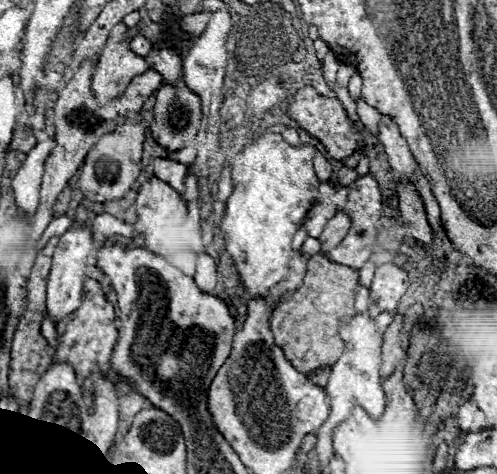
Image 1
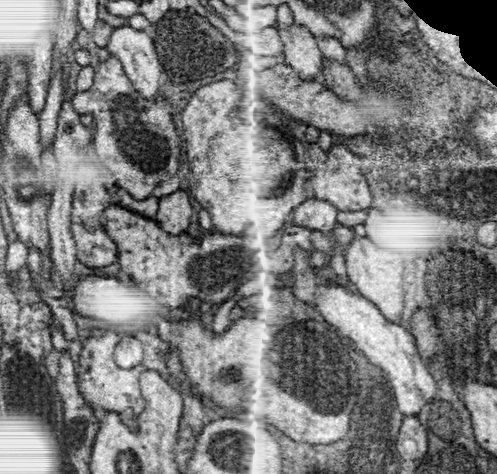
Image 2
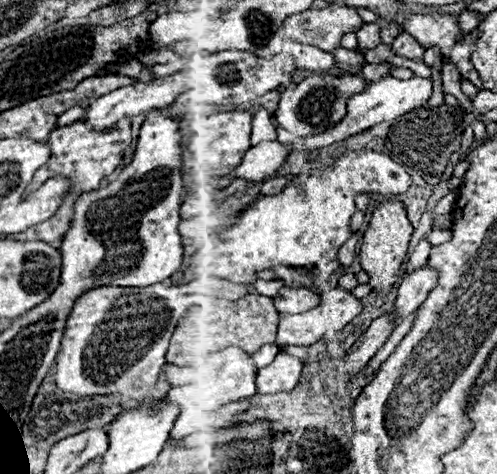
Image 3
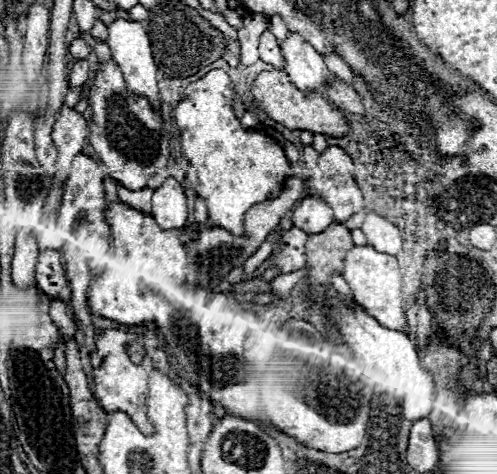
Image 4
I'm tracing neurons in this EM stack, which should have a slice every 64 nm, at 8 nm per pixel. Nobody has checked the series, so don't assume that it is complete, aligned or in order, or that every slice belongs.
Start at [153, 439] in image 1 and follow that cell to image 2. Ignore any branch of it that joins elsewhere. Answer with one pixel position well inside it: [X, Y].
[237, 472]

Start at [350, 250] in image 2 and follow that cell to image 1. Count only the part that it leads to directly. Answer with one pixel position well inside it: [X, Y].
[354, 379]

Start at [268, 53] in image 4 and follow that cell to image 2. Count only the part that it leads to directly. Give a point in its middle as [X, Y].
[270, 42]

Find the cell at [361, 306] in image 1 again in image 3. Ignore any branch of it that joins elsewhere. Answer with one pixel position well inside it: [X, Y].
[264, 356]

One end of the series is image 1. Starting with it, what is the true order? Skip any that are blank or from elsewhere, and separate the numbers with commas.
1, 3, 4, 2

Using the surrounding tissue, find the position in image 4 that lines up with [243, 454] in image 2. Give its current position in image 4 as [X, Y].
[246, 449]

